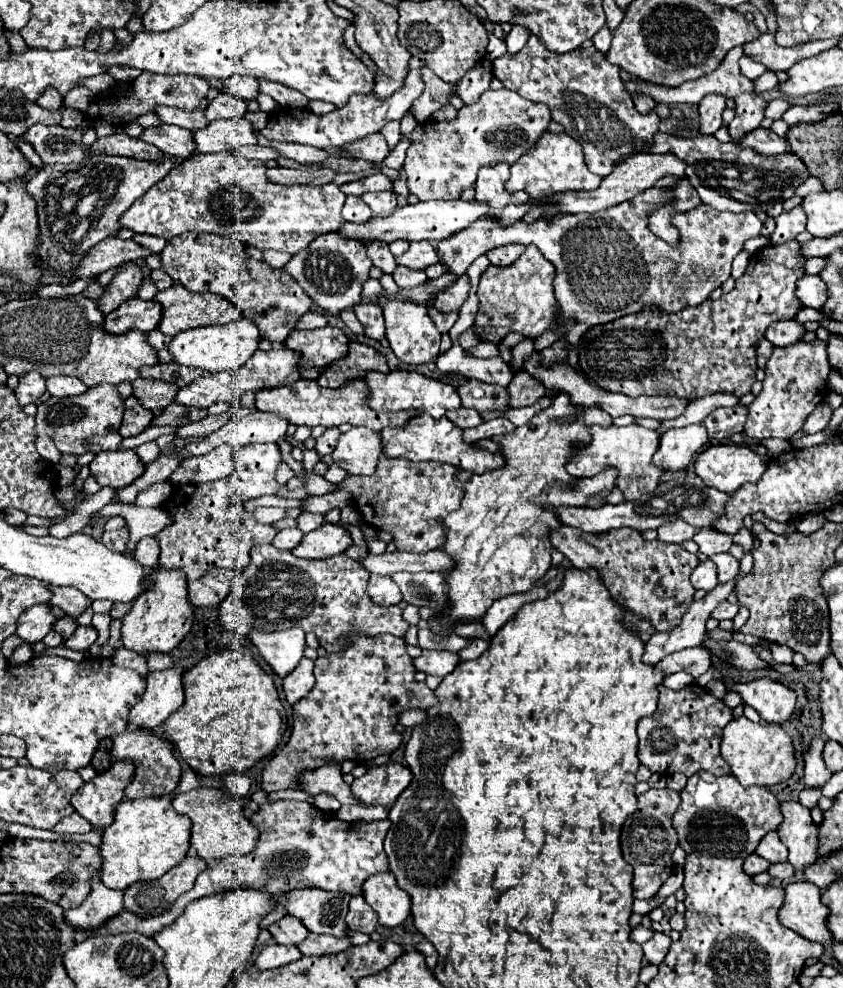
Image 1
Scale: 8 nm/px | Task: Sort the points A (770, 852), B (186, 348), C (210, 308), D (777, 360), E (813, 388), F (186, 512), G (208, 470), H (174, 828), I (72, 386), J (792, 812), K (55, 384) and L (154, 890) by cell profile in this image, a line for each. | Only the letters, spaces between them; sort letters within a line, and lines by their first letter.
A
B
C
D E
F
G
H
I K
J
L

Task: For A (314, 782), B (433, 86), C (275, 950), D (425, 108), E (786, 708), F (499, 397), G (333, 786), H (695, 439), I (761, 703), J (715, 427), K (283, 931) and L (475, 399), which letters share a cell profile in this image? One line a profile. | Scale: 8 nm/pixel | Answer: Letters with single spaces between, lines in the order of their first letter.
A G
B D
C
E I
F L
H
J
K

